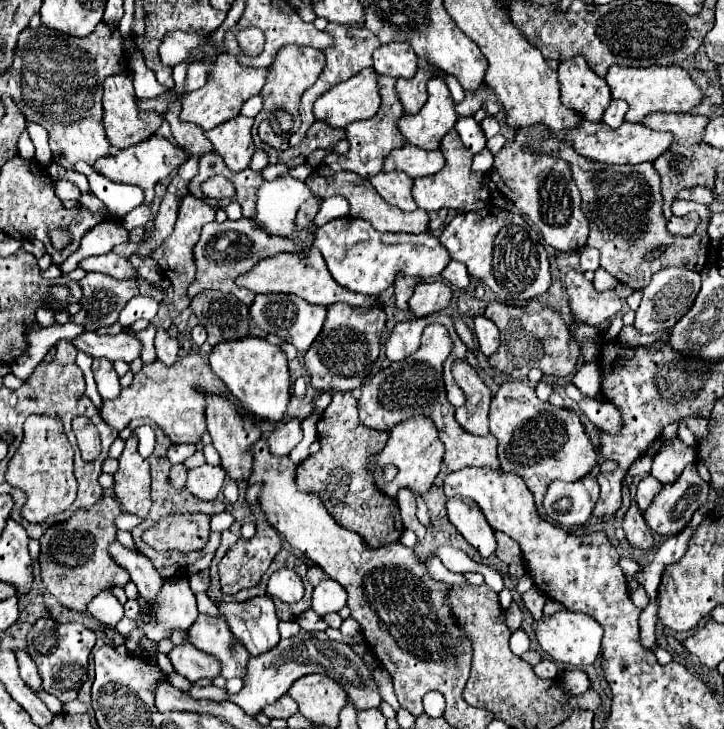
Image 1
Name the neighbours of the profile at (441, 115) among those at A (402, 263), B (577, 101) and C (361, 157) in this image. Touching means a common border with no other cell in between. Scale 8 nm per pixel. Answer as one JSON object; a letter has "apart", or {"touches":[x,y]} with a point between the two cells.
{"A":"apart","B":"apart","C":{"touches":[398,130]}}

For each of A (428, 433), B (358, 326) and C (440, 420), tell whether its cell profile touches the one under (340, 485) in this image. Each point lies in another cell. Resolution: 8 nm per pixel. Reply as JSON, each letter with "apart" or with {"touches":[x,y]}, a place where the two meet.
{"A":{"touches":[380,489]},"B":{"touches":[341,391]},"C":{"touches":[363,423]}}

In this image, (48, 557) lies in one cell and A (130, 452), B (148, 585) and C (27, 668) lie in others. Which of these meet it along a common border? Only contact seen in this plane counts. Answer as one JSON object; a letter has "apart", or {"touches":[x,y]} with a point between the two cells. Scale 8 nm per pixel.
{"A":{"touches":[118,503]},"B":{"touches":[115,561]},"C":"apart"}

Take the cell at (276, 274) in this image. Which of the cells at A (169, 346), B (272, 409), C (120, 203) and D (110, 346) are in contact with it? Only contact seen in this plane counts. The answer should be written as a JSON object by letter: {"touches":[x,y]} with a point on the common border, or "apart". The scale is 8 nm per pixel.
{"A":"apart","B":"apart","C":"apart","D":"apart"}

